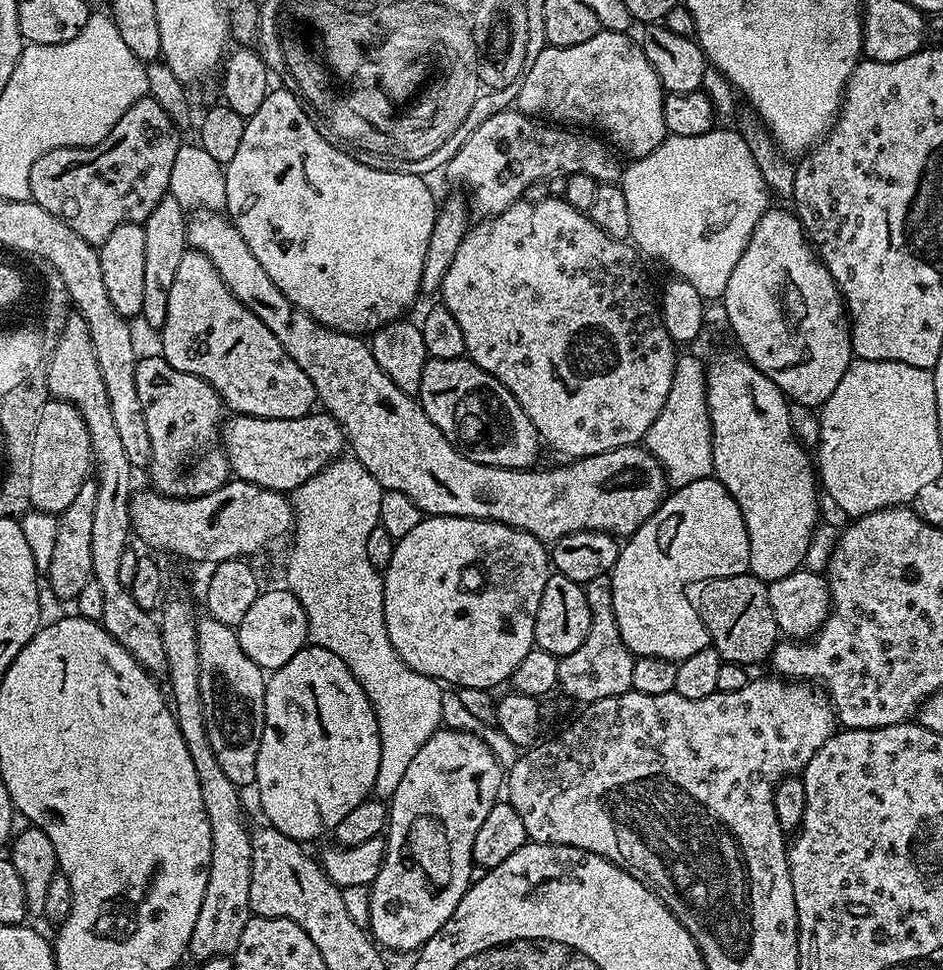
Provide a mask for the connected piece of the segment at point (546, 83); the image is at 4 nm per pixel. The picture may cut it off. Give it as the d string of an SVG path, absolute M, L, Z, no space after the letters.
M602 30L586 42L578 42L578 46L545 47L535 59L534 66L530 67L530 72L526 74L517 94L515 107L525 116L544 117L552 122L567 122L572 126L595 130L601 137L606 138L609 145L615 146L621 153L624 151L628 158L650 154L650 150L657 148L666 135L662 118L666 93L660 85L658 74L654 74L654 66L650 66L644 49L630 37L631 35L622 32Z

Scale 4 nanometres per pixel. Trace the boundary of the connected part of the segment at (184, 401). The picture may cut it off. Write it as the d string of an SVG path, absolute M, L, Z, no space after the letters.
M163 355L137 359L134 386L138 388L142 414L146 414L146 434L152 451L146 473L152 479L151 487L162 496L189 500L227 484L230 469L222 443L226 405L219 394L202 378L174 370Z

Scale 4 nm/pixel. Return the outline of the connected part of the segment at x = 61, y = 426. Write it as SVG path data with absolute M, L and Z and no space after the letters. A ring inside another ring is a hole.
M50 398L35 424L30 450L29 505L37 512L58 516L74 502L92 468L89 431L80 411L64 400Z

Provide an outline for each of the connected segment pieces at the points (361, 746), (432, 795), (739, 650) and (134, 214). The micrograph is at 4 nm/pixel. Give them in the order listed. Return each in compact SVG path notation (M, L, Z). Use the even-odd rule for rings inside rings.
M305 646L302 650L298 650L298 654L294 654L294 658L290 658L290 662L286 662L286 666L275 669L267 677L264 689L264 725L262 726L262 742L258 746L254 792L260 795L260 808L264 811L265 818L268 819L265 821L271 827L301 842L316 840L319 836L326 835L327 832L328 835L335 833L338 822L342 822L342 818L346 818L346 814L350 814L350 810L354 810L354 806L358 806L373 795L372 787L374 778L378 778L379 758L380 735L378 734L376 715L370 706L370 698L366 698L362 686L358 686L358 678L354 678L354 674L350 674L346 662L342 662L342 658L338 658L338 654L330 654L330 650L325 648Z
M441 727L418 750L410 762L398 790L390 797L388 823L382 870L370 886L370 922L367 931L381 949L392 952L412 952L424 947L424 943L454 914L458 902L473 883L472 847L478 834L478 826L486 822L486 814L498 802L502 792L502 769L494 758L490 746L480 740L475 732L462 732L459 728Z
M748 572L709 580L699 589L698 611L708 631L711 647L718 650L721 661L753 666L771 657L782 633L770 606L768 584Z
M150 98L134 102L102 142L89 148L59 148L42 154L38 162L30 166L31 201L61 219L86 242L102 245L124 223L143 225L158 202L168 195L170 170L174 170L174 158L178 158L178 150L182 147L182 140L176 132L179 132L178 125L162 106L158 106L158 102Z

